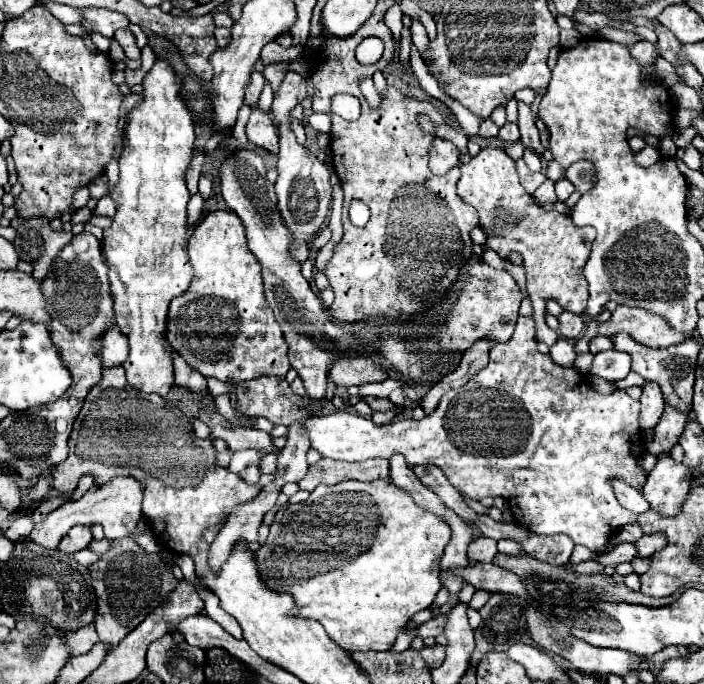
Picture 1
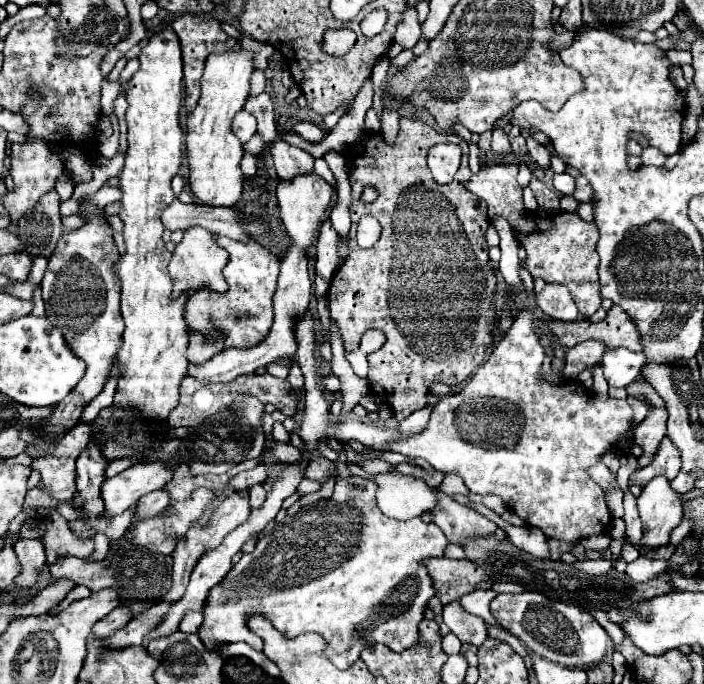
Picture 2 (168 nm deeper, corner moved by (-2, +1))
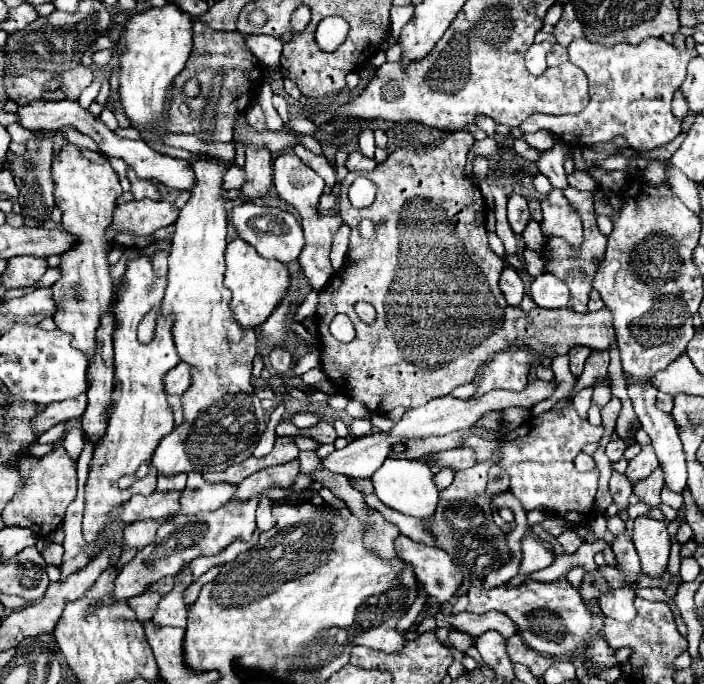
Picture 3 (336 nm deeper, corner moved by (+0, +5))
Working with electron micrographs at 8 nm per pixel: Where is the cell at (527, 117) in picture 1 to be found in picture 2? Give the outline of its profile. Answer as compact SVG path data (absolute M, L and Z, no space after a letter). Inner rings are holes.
M532 135L526 137L526 145L528 145L528 155L532 157L532 161L538 167L550 167L550 157L552 153L546 149L546 146L540 145Z

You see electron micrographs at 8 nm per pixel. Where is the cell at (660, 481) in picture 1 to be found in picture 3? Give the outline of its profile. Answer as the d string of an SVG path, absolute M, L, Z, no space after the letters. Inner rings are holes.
M636 517L632 541L640 555L642 571L652 579L662 579L668 567L670 553L670 535L666 531L666 521Z

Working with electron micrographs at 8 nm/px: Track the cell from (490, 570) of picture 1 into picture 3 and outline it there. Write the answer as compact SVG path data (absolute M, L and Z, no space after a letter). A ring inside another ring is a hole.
M398 535L394 547L398 557L414 567L416 579L432 597L438 599L438 603L444 605L450 601L464 577L448 553L438 547L416 543L406 535Z

